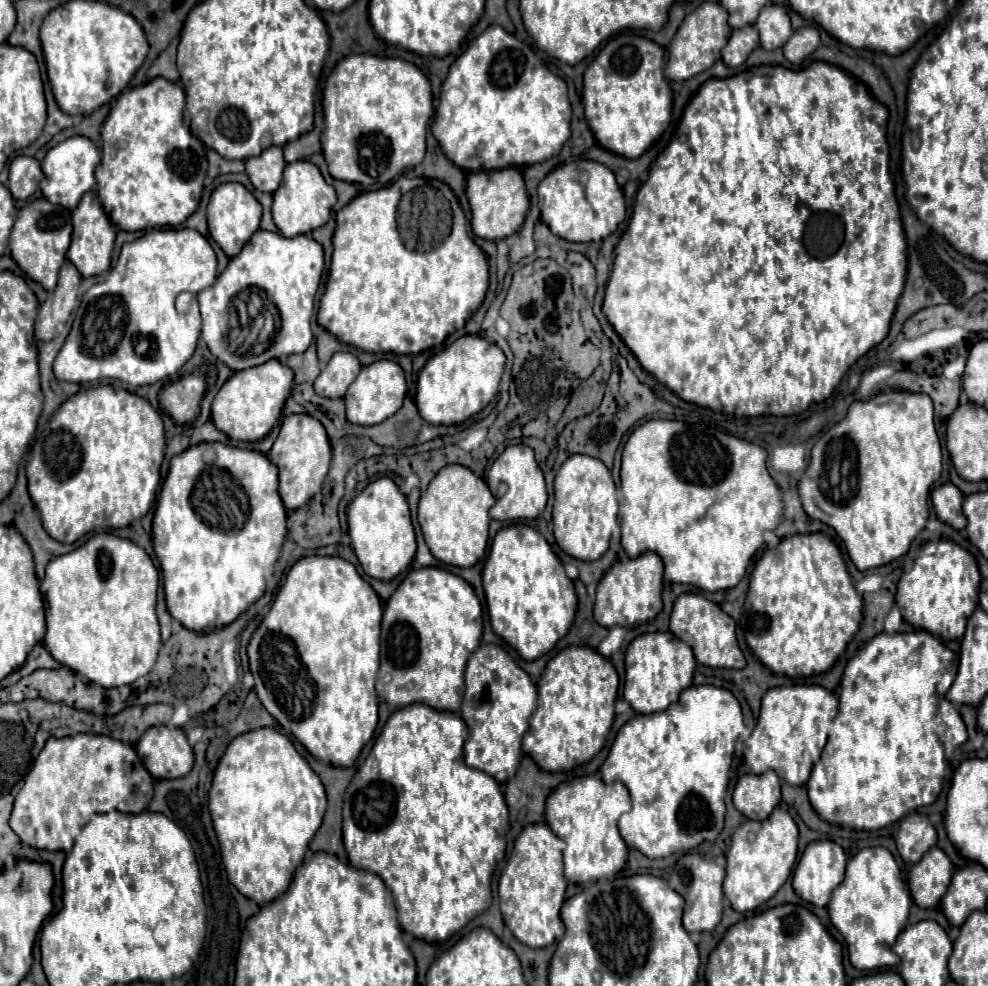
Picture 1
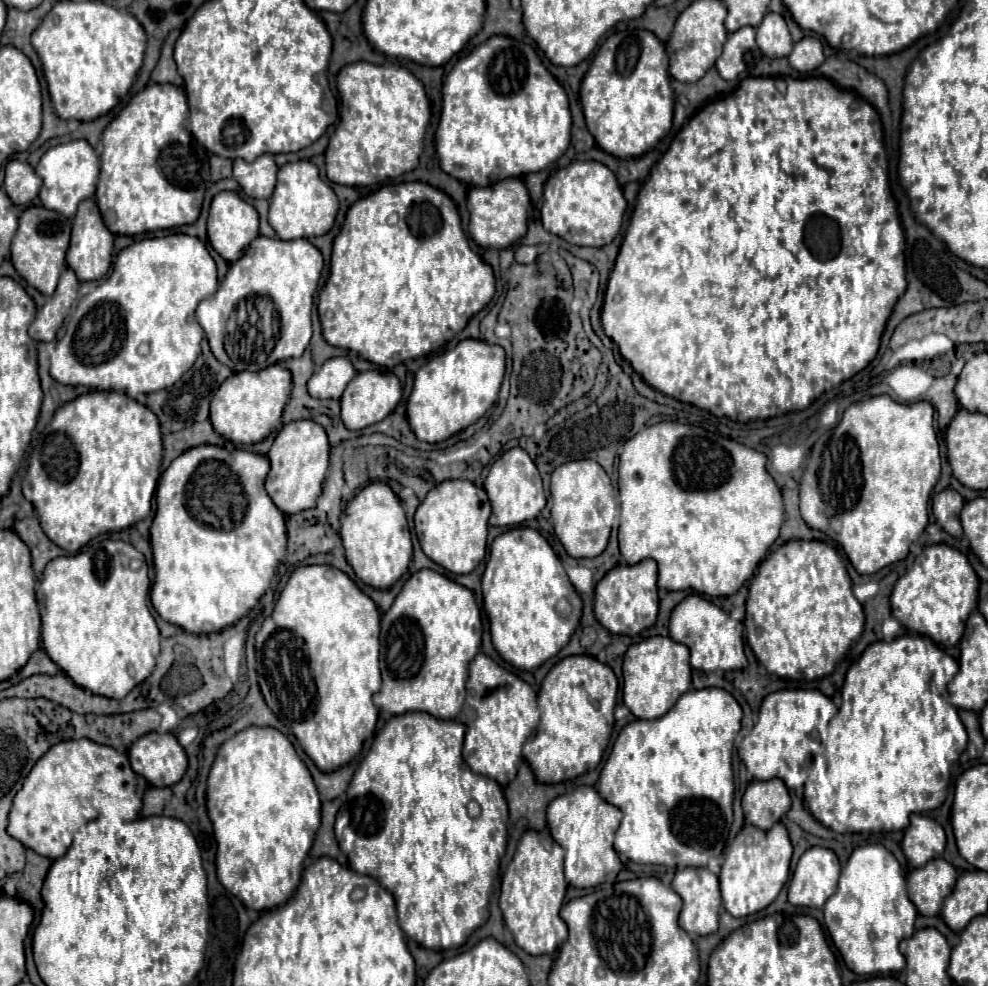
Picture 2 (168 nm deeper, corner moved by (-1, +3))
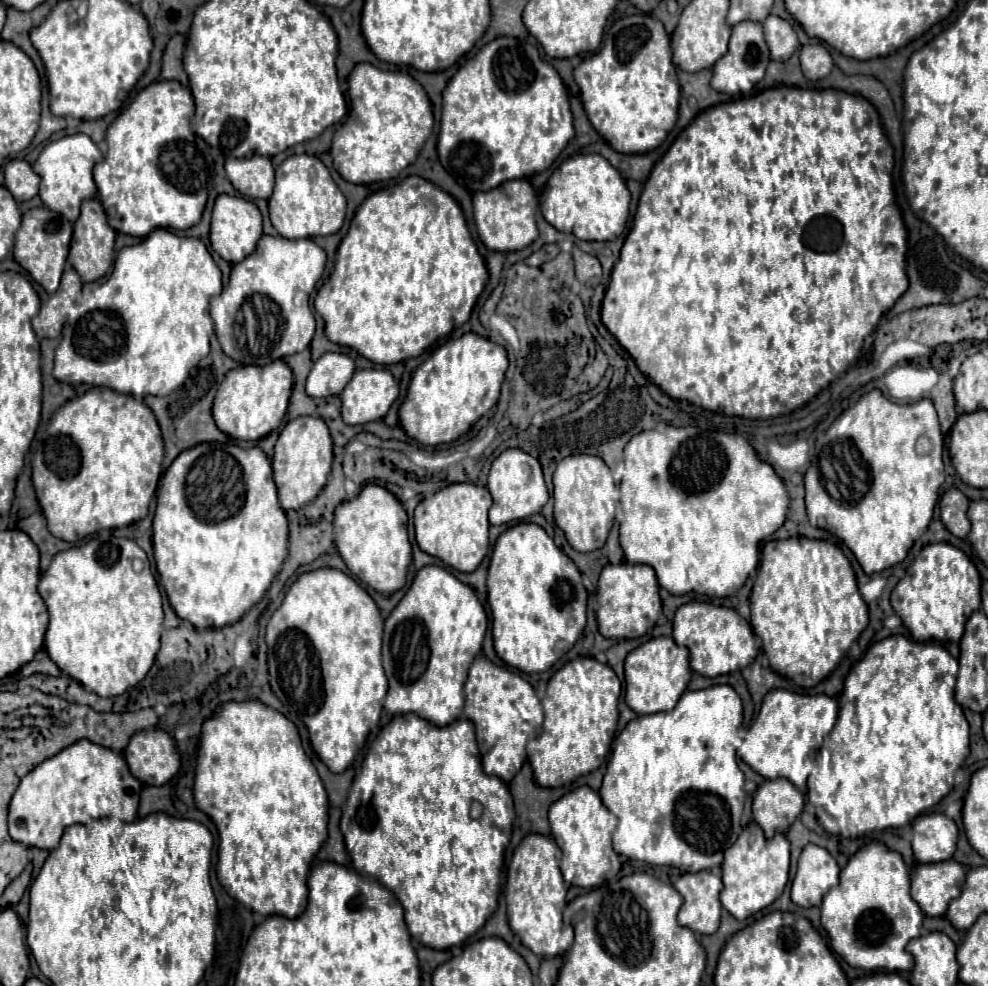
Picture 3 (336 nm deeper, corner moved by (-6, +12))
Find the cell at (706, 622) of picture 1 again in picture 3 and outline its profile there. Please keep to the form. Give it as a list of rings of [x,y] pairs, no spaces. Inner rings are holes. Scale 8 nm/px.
[[[690,601],[674,615],[674,641],[690,649],[690,667],[706,677],[732,673],[750,665],[758,653],[752,627],[734,609],[708,601]]]

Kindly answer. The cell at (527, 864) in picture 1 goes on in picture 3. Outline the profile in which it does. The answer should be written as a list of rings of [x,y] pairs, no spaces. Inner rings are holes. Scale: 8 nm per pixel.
[[[532,833],[522,839],[518,849],[514,851],[510,869],[508,869],[508,881],[506,881],[506,903],[508,903],[508,923],[512,931],[522,939],[522,943],[532,949],[538,957],[556,957],[568,951],[570,943],[574,941],[574,929],[570,925],[564,925],[562,911],[566,905],[566,891],[568,885],[562,879],[560,871],[560,855],[558,847],[554,847],[554,839],[546,835]]]

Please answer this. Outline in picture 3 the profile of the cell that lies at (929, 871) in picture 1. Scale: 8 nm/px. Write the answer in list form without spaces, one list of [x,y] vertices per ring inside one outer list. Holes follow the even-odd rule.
[[[954,861],[916,865],[912,869],[912,899],[930,917],[946,913],[952,899],[962,891],[966,869]]]

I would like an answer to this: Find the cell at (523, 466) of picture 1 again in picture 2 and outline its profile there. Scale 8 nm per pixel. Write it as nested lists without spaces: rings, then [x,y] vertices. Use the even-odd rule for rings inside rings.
[[[511,448],[507,450],[489,470],[485,484],[483,484],[489,502],[491,502],[491,526],[517,526],[525,520],[533,520],[543,508],[545,508],[545,494],[543,494],[543,484],[541,476],[529,458],[529,454],[523,448]]]

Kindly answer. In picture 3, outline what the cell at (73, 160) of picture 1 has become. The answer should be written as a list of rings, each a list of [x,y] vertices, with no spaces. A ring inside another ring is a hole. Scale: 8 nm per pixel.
[[[76,133],[76,135],[68,135],[62,137],[58,141],[48,143],[40,157],[36,159],[36,163],[32,165],[34,171],[40,175],[42,183],[40,183],[40,197],[44,201],[44,205],[50,211],[58,211],[62,215],[66,215],[66,219],[76,221],[80,215],[80,203],[84,199],[96,197],[96,187],[94,187],[94,175],[92,169],[96,163],[102,161],[102,153],[96,147],[96,143],[84,135],[84,133]]]

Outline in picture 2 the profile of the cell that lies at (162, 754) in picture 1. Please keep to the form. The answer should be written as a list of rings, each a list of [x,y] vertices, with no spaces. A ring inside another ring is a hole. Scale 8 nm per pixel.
[[[149,732],[129,748],[127,756],[133,772],[157,788],[177,784],[187,770],[185,750],[173,734]]]

